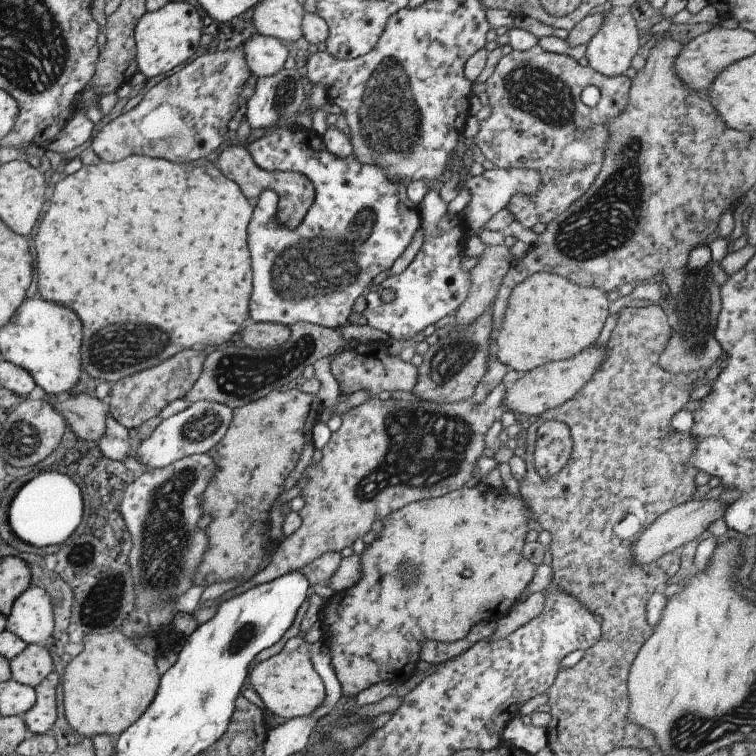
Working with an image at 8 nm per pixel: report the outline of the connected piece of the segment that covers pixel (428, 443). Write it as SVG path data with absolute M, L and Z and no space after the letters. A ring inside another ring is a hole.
M500 382L478 405L470 399L457 403L435 403L416 397L410 401L392 397L382 401L374 397L343 414L341 427L331 434L328 444L322 449L320 462L308 465L303 472L301 479L306 485L299 496L305 503L302 510L297 512L302 519L301 526L278 545L276 553L260 572L244 585L221 595L220 602L253 586L300 570L326 551L341 552L346 546L352 547L354 540L362 539L376 520L384 520L390 513L411 502L441 497L461 489L474 476L472 468L477 465L476 460L486 446L484 435L501 413L507 388L506 384Z

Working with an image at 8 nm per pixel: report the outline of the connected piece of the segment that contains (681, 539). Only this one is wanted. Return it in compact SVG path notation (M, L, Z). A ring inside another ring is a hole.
M705 497L696 500L692 499L679 504L664 514L661 514L655 521L643 532L639 541L635 543L631 561L635 565L645 565L660 558L663 554L681 549L688 541L696 539L704 530L722 518L729 508L728 504L718 499L706 499Z

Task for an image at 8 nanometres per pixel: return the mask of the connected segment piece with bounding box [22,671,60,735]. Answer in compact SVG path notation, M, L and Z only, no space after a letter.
M52 671L38 686L35 686L36 702L22 715L30 735L44 735L56 722L56 716L58 716L56 686L58 684L60 684L60 677L57 672Z

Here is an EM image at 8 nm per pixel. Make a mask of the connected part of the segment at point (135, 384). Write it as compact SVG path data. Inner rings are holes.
M200 348L198 352L184 350L184 352L176 354L174 358L166 359L156 366L110 384L111 390L105 399L109 405L109 414L127 429L136 429L143 422L158 417L168 404L184 397L193 387L194 382L201 375L206 356L203 348Z

